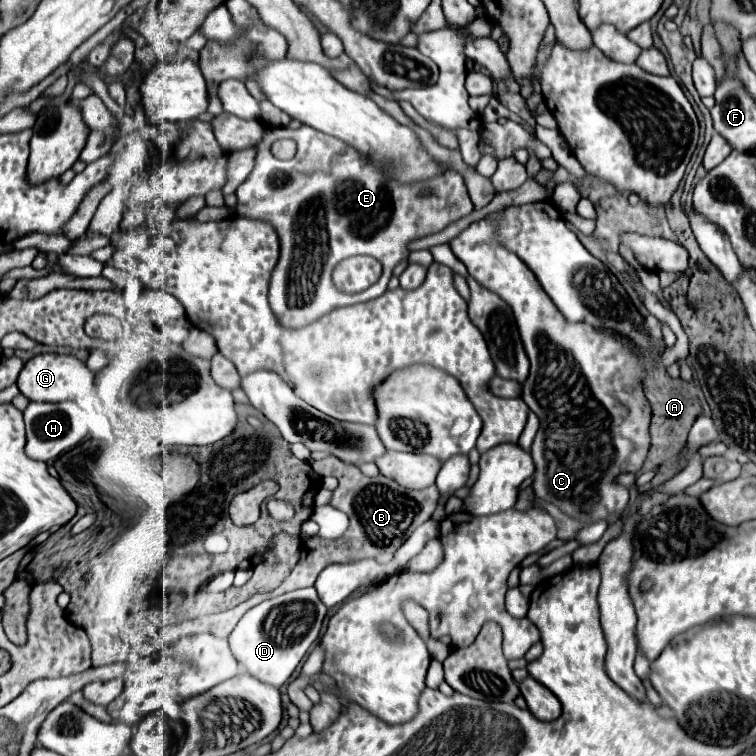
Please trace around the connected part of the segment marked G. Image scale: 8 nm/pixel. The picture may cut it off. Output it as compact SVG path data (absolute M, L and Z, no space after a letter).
M38 354L32 360L28 360L18 376L18 388L20 392L34 402L64 402L74 400L74 396L82 396L92 388L94 374L76 360L74 356L60 356L60 354Z

